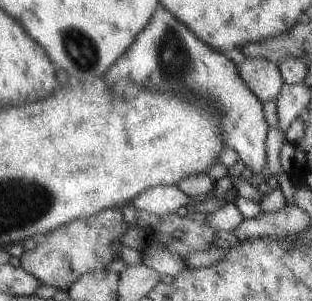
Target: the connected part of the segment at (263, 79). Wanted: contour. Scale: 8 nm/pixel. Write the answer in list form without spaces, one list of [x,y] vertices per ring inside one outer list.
[[[249,58],[237,64],[239,75],[246,86],[262,101],[275,100],[284,84],[277,65],[267,60]]]

